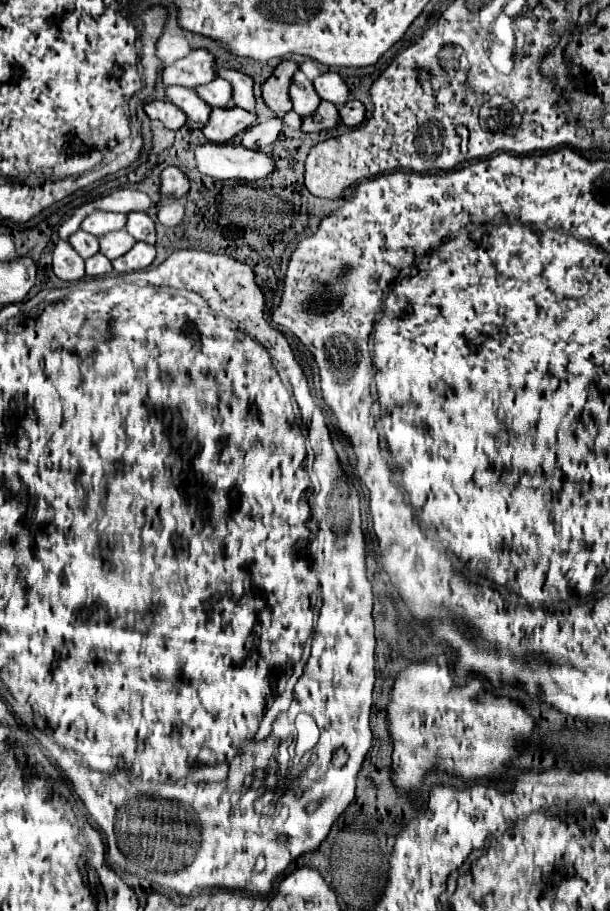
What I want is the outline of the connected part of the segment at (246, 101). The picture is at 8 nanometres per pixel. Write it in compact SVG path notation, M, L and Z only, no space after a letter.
M215 68L215 74L227 82L231 82L233 88L233 104L243 108L243 110L253 110L255 108L255 98L253 98L253 80L247 74L241 74L237 70L229 68Z

